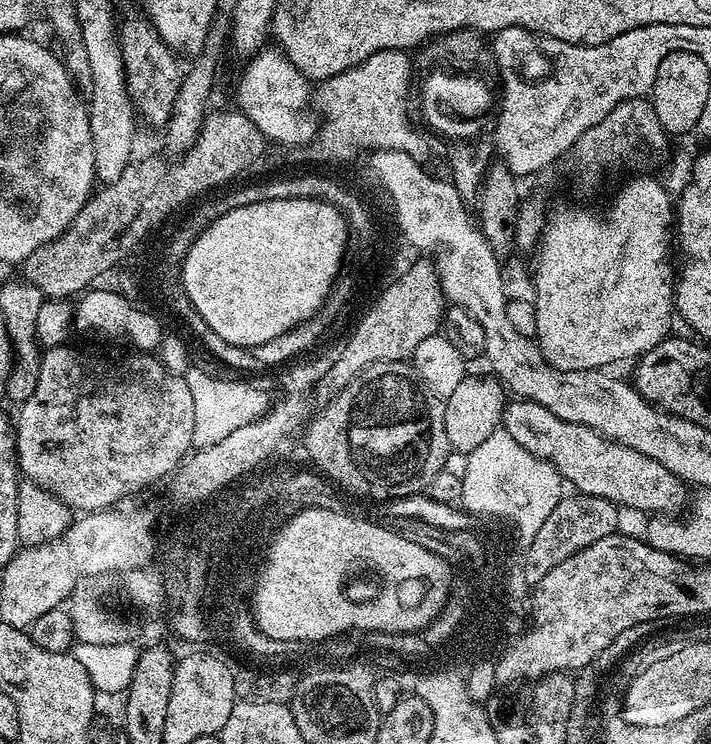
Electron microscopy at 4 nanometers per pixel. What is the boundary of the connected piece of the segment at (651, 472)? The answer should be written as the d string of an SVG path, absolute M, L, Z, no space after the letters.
M509 399L502 413L502 429L530 454L552 464L561 479L569 485L572 483L576 492L594 494L621 509L633 508L636 512L680 514L685 511L686 486L662 462L654 462L654 458L646 458L646 454L638 454L630 446L615 444L586 426L566 422L550 414L546 406L538 406L538 402Z

